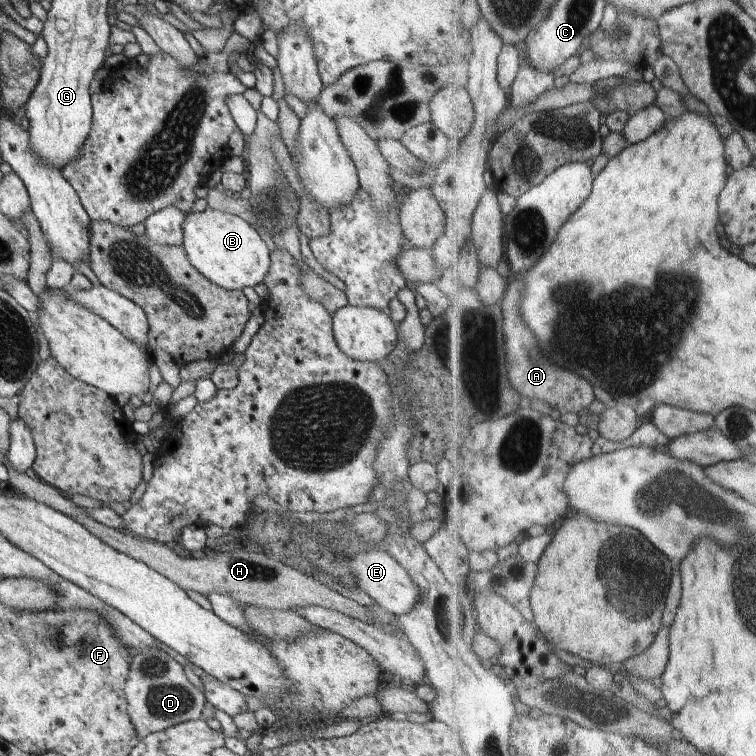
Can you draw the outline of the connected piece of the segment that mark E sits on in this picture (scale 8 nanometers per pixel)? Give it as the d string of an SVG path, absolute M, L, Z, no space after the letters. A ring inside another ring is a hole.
M382 548L356 552L356 556L352 556L352 576L356 580L356 586L364 594L368 594L378 606L394 615L410 612L422 594L420 586L408 576L408 572Z

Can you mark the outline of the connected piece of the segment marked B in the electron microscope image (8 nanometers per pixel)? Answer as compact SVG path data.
M206 207L204 211L186 213L182 230L182 245L190 264L216 286L231 291L246 286L254 287L263 282L264 276L270 270L270 250L260 233L239 215Z

